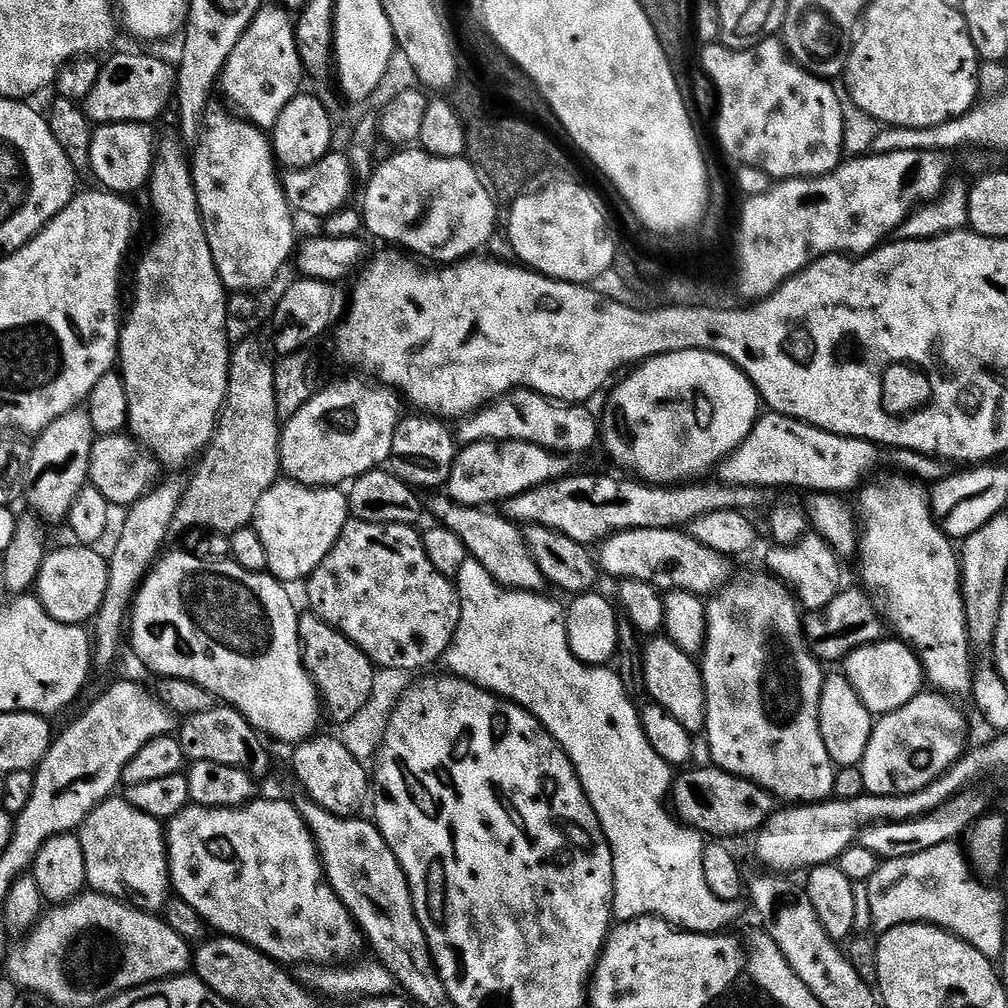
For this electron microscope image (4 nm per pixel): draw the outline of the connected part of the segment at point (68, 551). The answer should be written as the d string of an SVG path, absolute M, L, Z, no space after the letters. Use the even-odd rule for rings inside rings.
M75 546L49 551L41 564L34 585L40 605L63 624L83 625L95 617L106 596L109 577L109 557L96 546ZM88 620L88 621L84 621Z

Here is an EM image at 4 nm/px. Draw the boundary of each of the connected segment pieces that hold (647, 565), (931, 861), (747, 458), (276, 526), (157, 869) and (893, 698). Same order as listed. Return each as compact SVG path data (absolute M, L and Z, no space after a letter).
M627 528L624 532L614 532L599 541L598 568L601 573L609 572L612 576L625 580L641 580L655 585L660 590L681 589L692 592L701 598L711 597L719 591L726 577L726 558L721 552L699 544L691 534L684 530L670 528Z
M947 843L921 848L880 862L866 881L872 924L880 934L903 924L935 924L973 944L983 956L997 958L1004 952L1004 900L975 880L965 853L955 852L952 847Z
M765 411L752 427L752 432L719 465L719 483L725 486L743 486L757 490L769 490L778 484L794 484L798 488L809 488L809 493L835 492L848 494L857 484L865 483L864 475L872 468L871 440L859 440L853 436L839 436L783 416L781 412Z
M289 478L281 479L273 484L270 490L266 490L266 494L262 494L262 498L258 498L258 506L254 513L256 533L258 538L262 538L262 544L266 546L267 571L281 582L300 579L303 581L311 577L312 571L320 565L322 558L330 554L334 542L338 542L349 519L348 498L339 487L309 486Z
M116 799L101 801L78 829L88 871L88 884L101 894L116 894L119 893L119 888L125 888L126 891L141 896L149 904L149 909L163 909L170 896L168 887L172 884L168 877L170 844L166 839L165 825L163 828L160 825L163 823L157 817L144 812L131 799Z
M885 638L875 644L863 644L848 653L842 667L843 675L854 686L858 698L877 717L898 710L915 696L921 695L920 683L923 685L926 680L919 655L900 638Z

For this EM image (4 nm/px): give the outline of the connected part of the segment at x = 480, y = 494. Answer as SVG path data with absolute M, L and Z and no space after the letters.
M507 438L495 444L492 440L480 440L469 448L461 447L456 453L456 461L450 470L446 485L449 498L464 505L486 506L490 500L503 502L511 496L530 491L552 480L560 480L573 471L567 455L553 452L537 444L527 444L525 440Z

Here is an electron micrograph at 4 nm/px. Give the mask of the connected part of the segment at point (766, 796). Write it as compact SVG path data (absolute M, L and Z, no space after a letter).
M715 766L707 767L679 773L673 779L670 787L677 817L689 827L712 838L752 834L762 828L776 810L774 795L752 780L730 775Z

